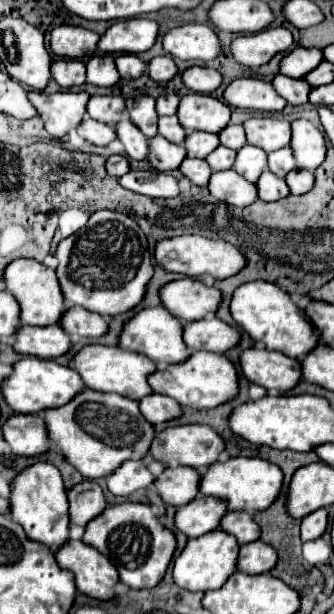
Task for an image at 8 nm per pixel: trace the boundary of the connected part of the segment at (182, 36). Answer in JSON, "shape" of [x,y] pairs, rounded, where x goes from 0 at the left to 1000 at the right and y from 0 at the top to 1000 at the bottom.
{"shape":[[[557,39],[491,59],[491,78],[539,98],[635,101],[665,85],[653,55],[623,39]]]}

